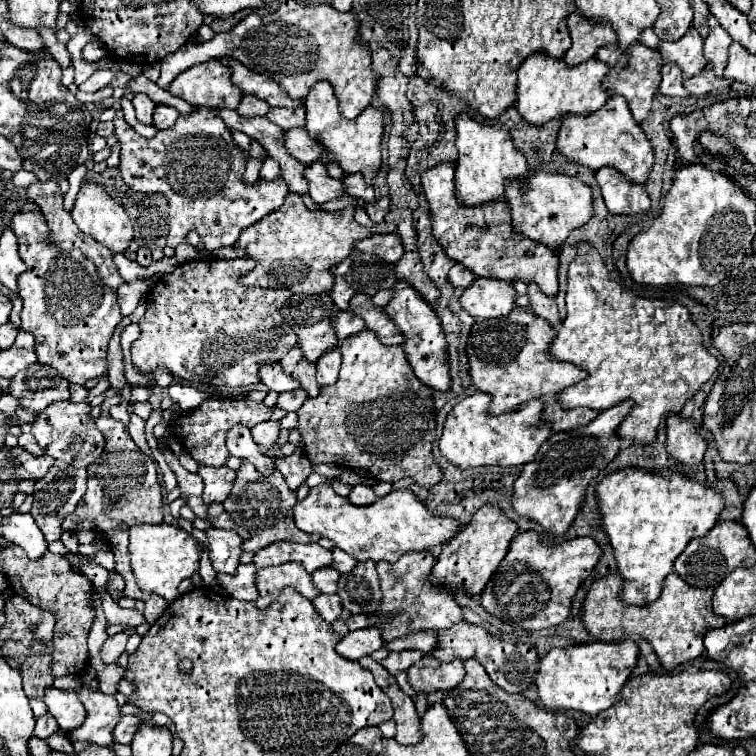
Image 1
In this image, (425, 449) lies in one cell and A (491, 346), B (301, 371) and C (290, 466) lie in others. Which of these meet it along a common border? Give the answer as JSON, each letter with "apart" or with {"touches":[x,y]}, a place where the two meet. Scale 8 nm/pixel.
{"A":"apart","B":{"touches":[316,395]},"C":{"touches":[306,455]}}

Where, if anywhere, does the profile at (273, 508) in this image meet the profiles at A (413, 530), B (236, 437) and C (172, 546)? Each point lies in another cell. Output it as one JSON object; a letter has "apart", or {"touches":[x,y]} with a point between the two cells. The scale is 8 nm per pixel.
{"A":{"touches":[298,527]},"B":{"touches":[257,468]},"C":"apart"}

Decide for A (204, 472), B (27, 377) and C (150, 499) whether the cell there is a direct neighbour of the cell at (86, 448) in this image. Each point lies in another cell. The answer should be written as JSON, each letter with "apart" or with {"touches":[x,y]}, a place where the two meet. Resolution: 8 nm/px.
{"A":"apart","B":{"touches":[51,403]},"C":{"touches":[101,452]}}

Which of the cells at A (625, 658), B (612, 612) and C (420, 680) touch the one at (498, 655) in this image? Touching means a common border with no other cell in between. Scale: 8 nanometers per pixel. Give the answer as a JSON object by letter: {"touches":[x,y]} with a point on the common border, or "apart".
{"A":{"touches":[536,671]},"B":"apart","C":{"touches":[445,661]}}

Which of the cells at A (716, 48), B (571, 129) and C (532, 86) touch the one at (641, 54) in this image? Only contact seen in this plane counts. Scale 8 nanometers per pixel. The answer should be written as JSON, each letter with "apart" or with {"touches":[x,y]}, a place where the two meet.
{"A":"apart","B":{"touches":[628,106]},"C":{"touches":[605,76]}}

